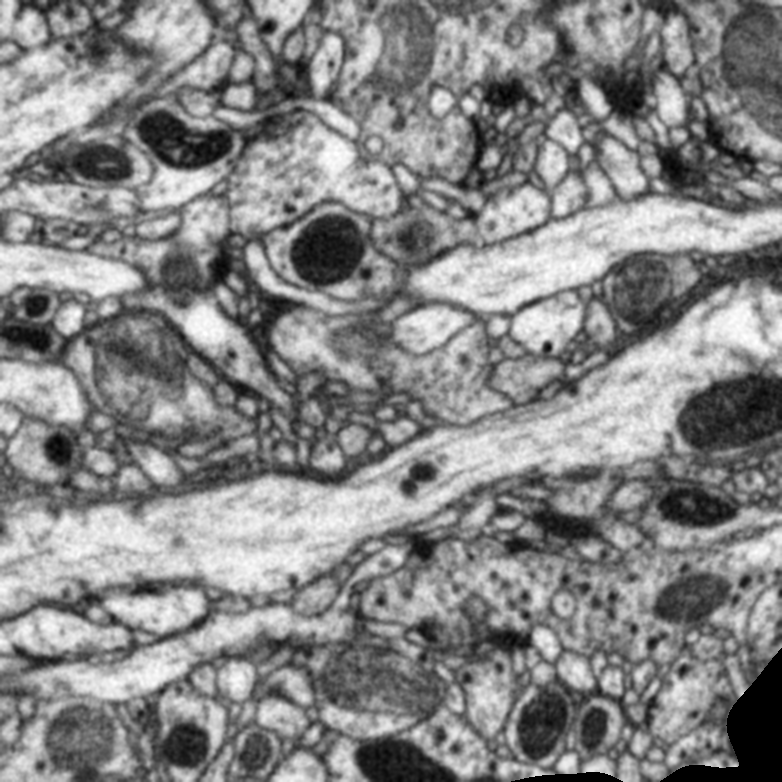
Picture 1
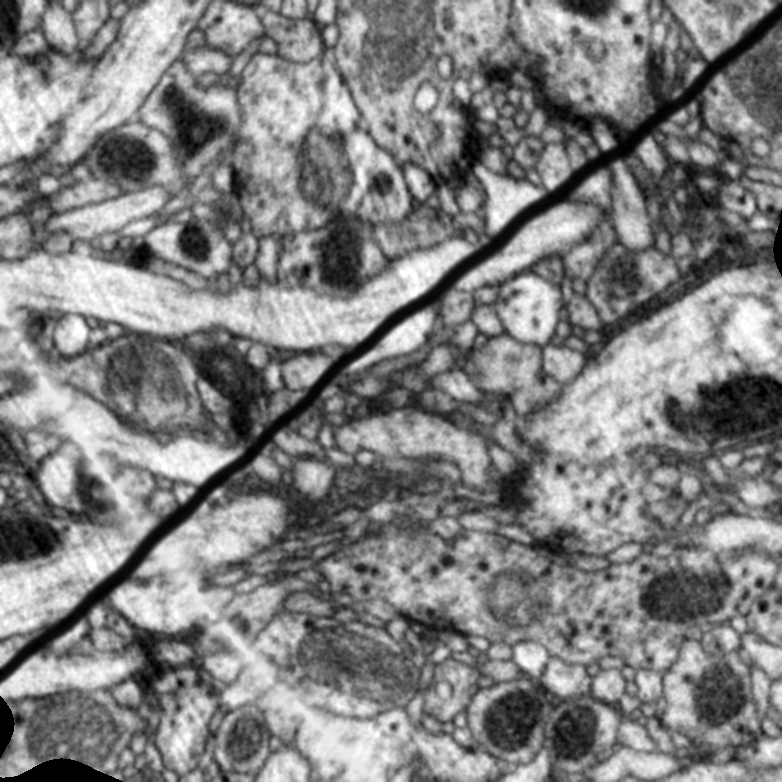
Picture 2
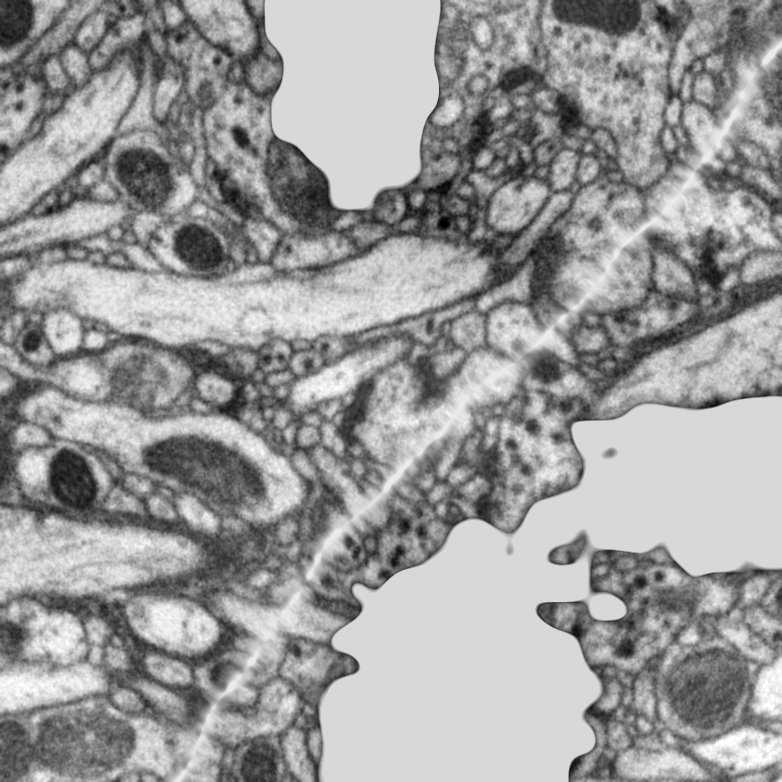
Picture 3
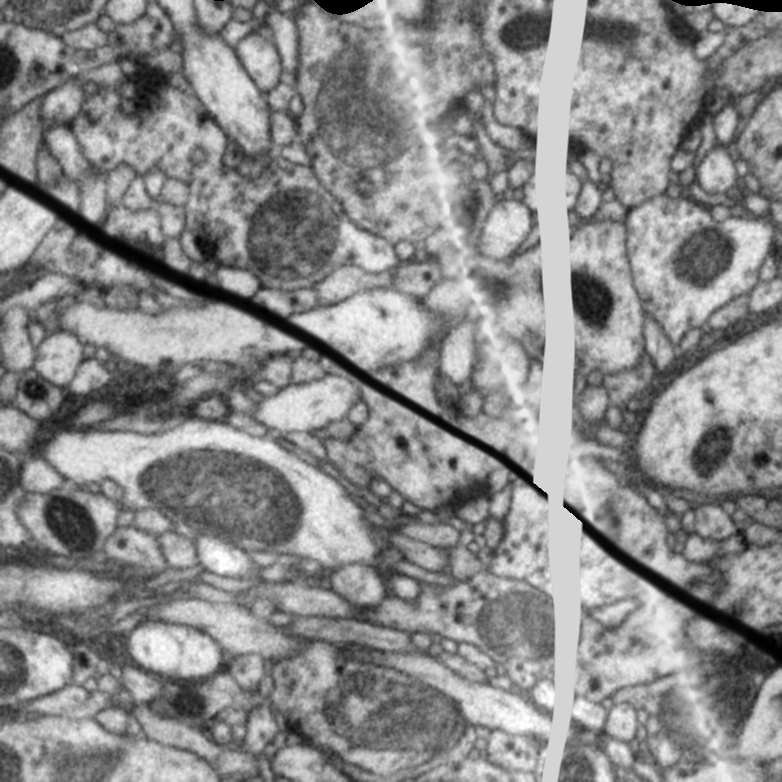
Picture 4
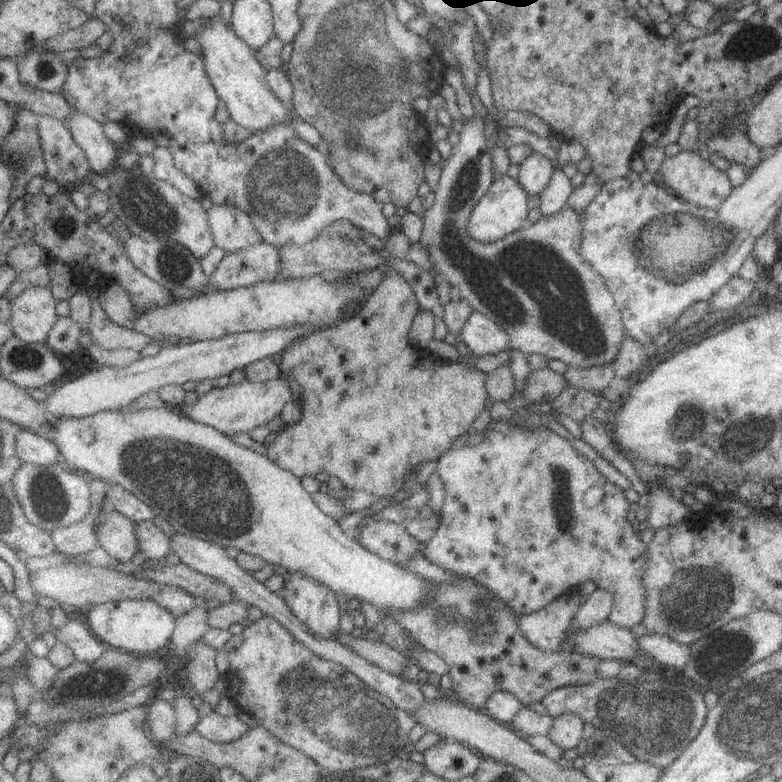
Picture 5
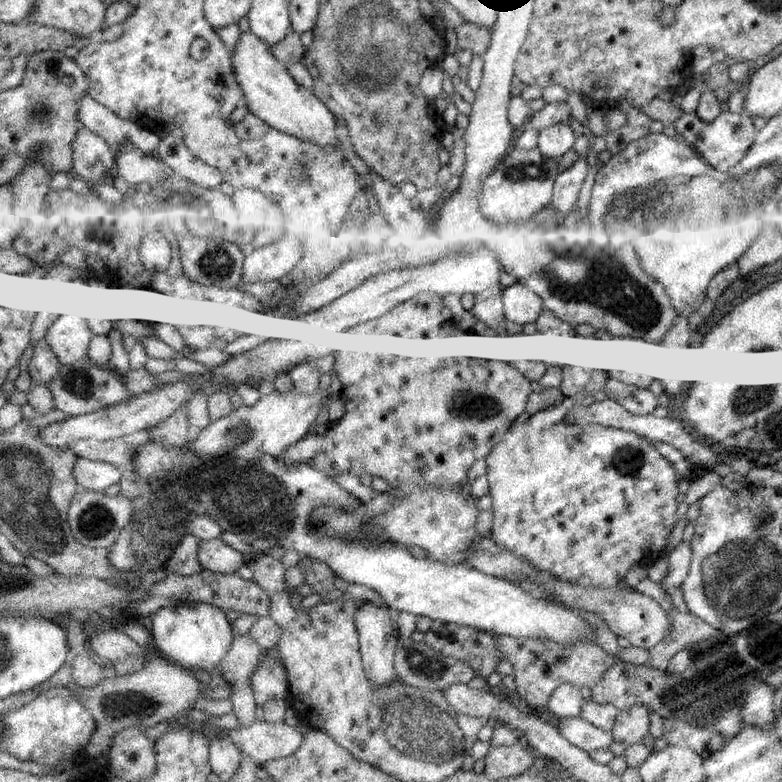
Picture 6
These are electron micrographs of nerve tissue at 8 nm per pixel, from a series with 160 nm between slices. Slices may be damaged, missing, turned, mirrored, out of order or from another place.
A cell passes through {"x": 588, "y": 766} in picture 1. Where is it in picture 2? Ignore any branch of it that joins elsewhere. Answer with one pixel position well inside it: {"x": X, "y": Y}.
{"x": 647, "y": 766}

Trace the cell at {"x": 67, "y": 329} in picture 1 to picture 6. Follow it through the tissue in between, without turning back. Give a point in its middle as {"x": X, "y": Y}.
{"x": 72, "y": 336}

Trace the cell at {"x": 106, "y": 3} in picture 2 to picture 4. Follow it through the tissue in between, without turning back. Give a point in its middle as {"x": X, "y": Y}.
{"x": 64, "y": 104}

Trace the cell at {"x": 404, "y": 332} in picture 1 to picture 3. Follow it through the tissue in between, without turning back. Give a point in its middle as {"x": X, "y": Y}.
{"x": 335, "y": 381}

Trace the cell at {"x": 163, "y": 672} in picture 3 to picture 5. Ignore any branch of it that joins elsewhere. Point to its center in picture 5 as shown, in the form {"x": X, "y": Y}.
{"x": 87, "y": 646}

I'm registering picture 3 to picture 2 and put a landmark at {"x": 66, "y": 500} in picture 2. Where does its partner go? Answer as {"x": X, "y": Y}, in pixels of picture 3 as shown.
{"x": 36, "y": 483}

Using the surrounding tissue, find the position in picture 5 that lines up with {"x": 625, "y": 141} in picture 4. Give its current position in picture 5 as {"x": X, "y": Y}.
{"x": 589, "y": 129}

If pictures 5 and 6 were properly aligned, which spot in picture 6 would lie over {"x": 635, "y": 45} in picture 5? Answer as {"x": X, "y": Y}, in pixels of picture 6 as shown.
{"x": 647, "y": 6}

